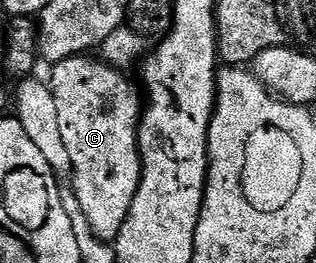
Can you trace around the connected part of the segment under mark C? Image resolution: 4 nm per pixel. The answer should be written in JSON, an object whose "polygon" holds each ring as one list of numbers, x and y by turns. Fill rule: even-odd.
{"polygon":[[58,118,59,127,62,130,62,143,70,154,72,173,70,185,78,196,78,204,82,204,82,212,94,232,94,236,105,244,115,243,118,232,122,232,122,224,126,224,126,216,130,212,130,204,134,204,134,196,138,192,140,183,140,143,136,140,136,131,140,129,140,118]]}

